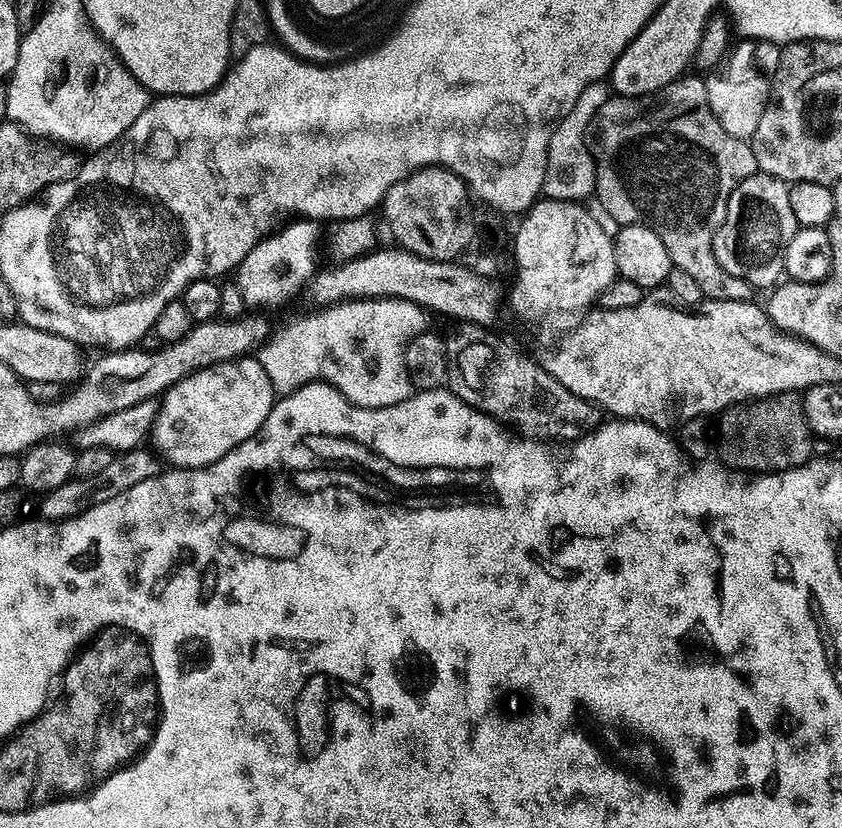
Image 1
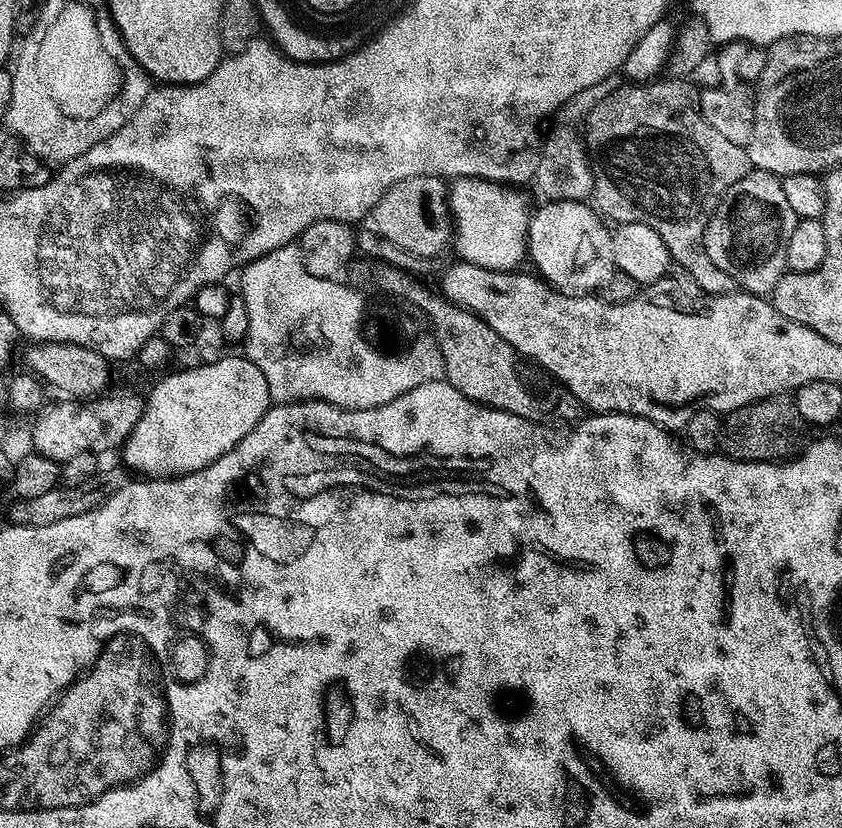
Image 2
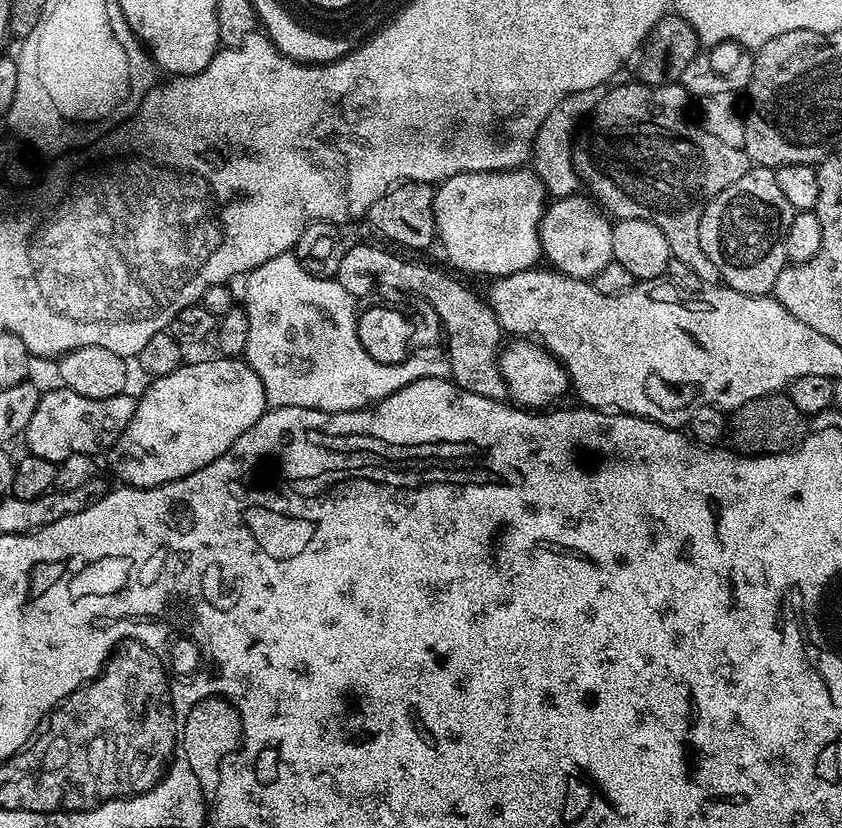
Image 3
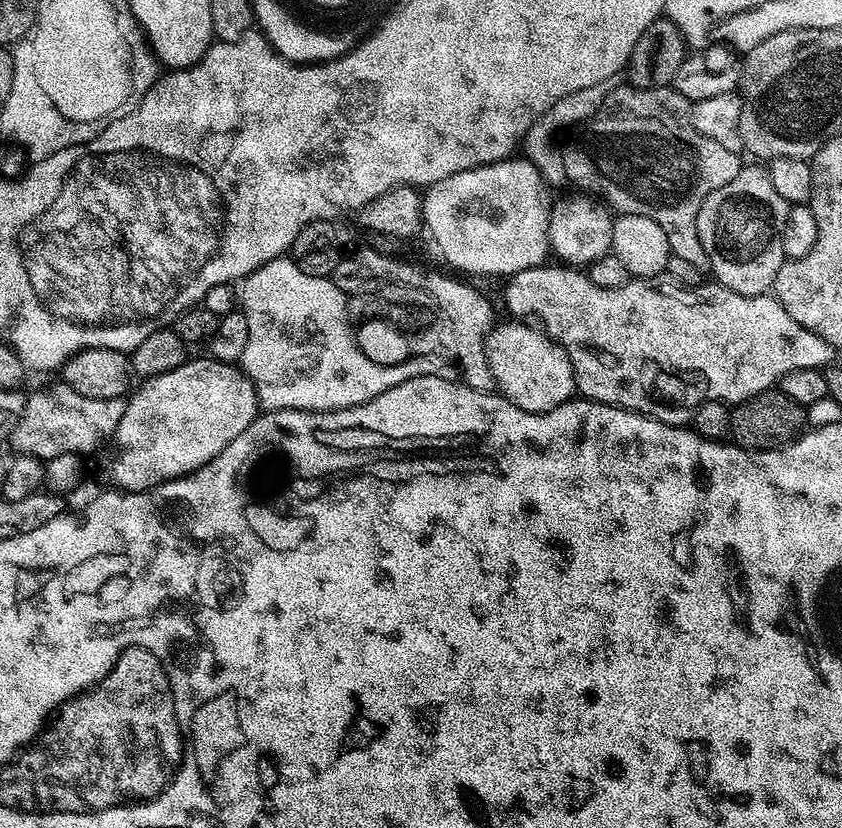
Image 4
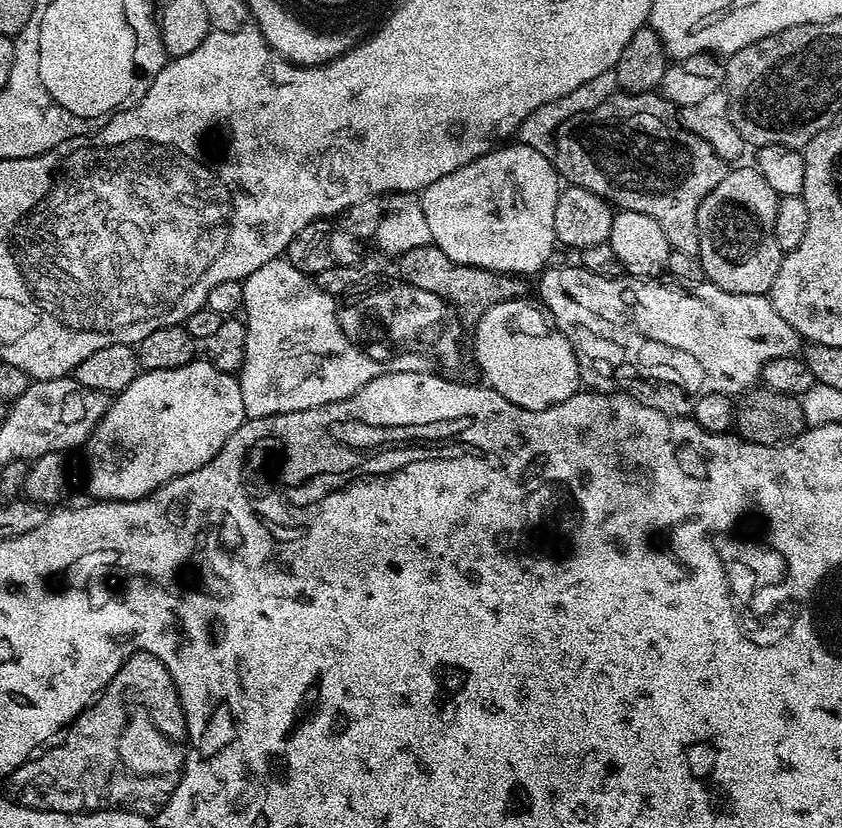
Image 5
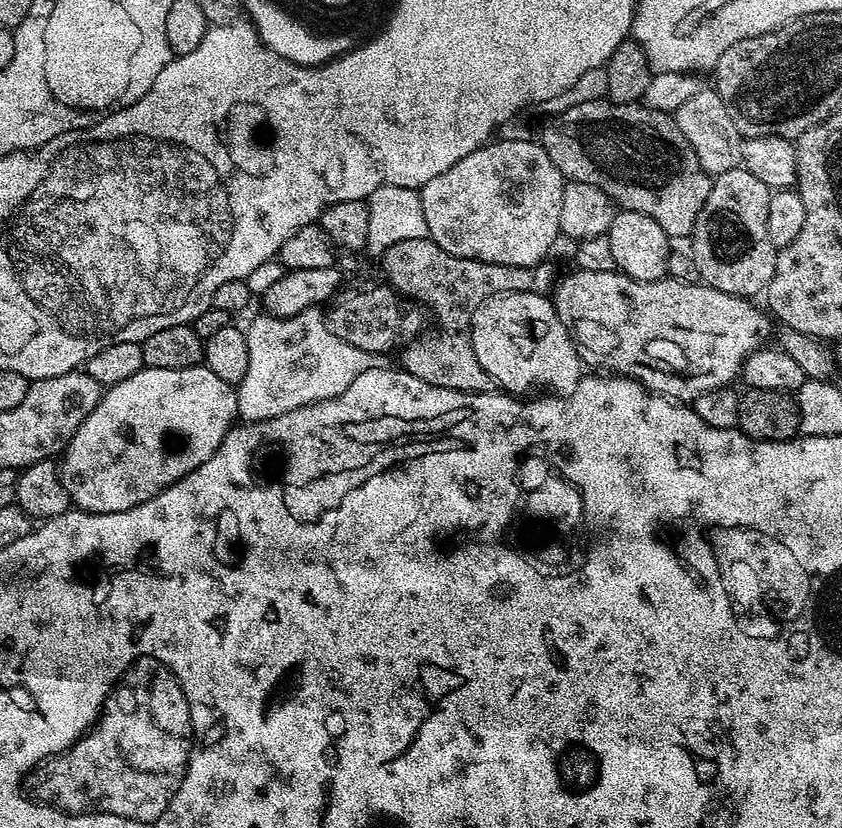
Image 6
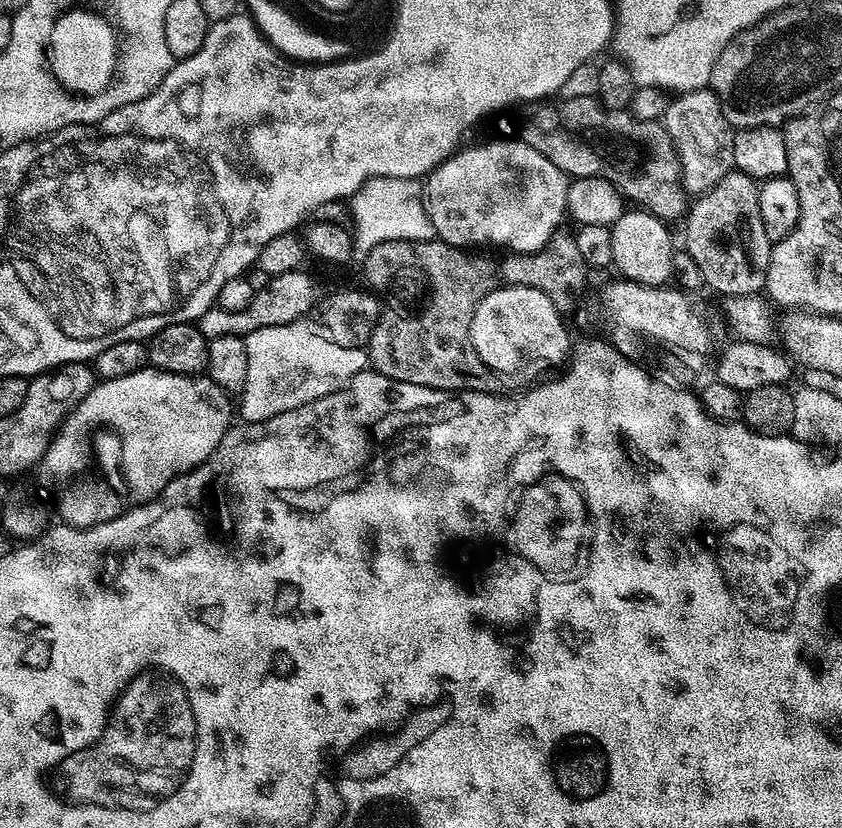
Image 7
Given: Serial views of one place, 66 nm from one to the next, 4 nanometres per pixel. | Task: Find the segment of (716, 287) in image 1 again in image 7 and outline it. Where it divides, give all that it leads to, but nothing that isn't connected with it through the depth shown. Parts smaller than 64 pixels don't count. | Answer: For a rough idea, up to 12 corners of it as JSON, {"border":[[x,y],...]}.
{"border":[[596,96],[540,102],[522,139],[665,222],[684,186],[660,120]]}

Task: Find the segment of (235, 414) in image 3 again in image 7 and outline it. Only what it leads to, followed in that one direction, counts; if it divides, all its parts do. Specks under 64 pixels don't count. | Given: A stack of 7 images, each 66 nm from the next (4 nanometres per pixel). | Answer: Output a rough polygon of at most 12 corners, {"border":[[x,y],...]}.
{"border":[[206,374],[97,382],[42,468],[59,519],[110,522],[234,424]]}

